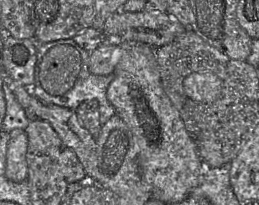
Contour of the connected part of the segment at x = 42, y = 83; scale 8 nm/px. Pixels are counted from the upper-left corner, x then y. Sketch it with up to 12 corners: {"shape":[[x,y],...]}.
{"shape":[[74,40],[37,45],[31,93],[76,110],[96,100],[103,126],[115,114]]}

